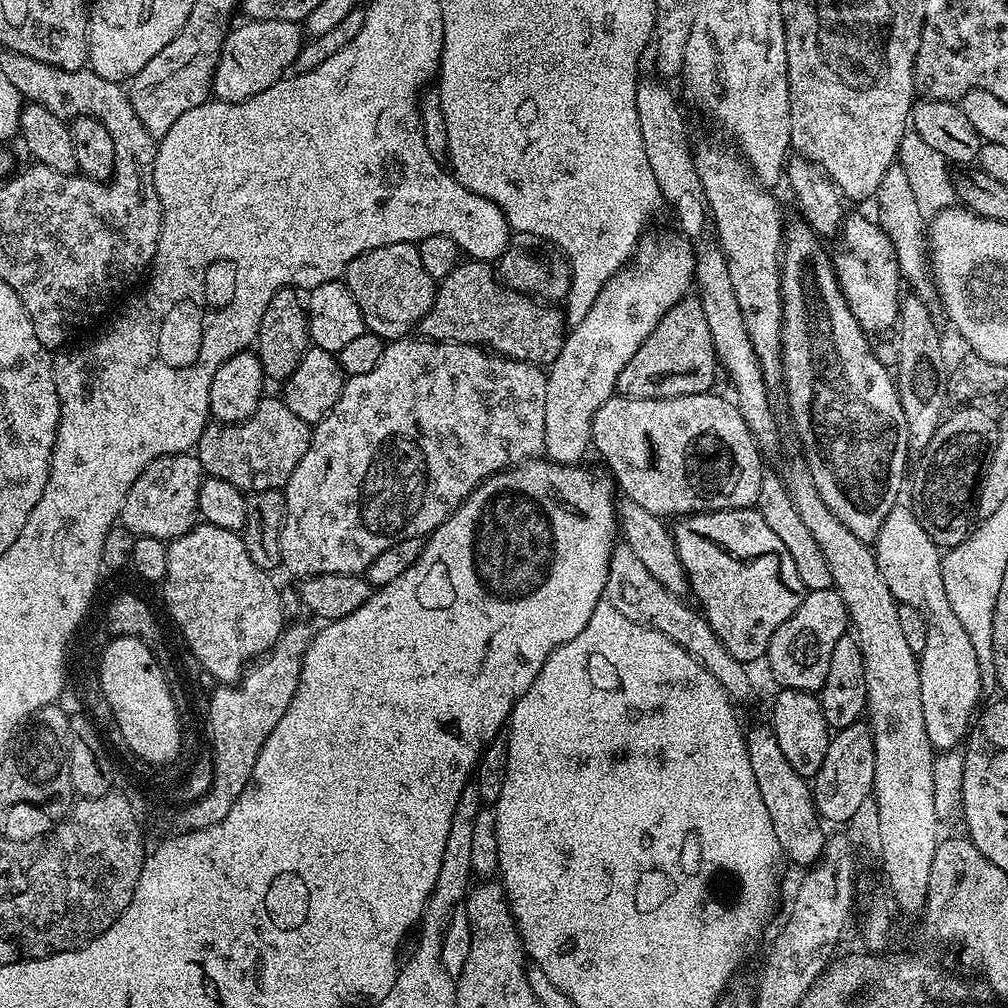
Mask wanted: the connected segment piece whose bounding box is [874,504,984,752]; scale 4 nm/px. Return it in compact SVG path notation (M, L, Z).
M897 504L886 516L874 541L876 565L891 594L900 604L910 605L927 621L926 645L920 653L920 685L923 718L933 749L951 751L967 735L975 706L984 685L974 646L958 621L942 583L939 547L922 530L909 505Z

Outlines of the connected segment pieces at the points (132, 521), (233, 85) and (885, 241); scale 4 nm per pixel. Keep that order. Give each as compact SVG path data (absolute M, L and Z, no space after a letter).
M179 452L173 456L160 456L130 486L130 490L124 499L124 505L120 511L119 523L123 527L130 529L136 536L145 536L146 538L158 538L165 542L177 540L182 534L186 534L198 523L198 490L200 481L205 475L200 460L194 454Z
M245 19L243 23L237 28L235 25L225 35L216 73L212 79L215 99L231 104L236 104L239 100L249 100L254 94L285 79L286 73L295 65L300 49L306 43L305 33L295 20Z
M860 212L845 215L838 233L839 240L841 244L830 256L832 268L854 318L869 334L875 333L875 328L895 329L900 314L902 271L891 240L875 219L867 220Z

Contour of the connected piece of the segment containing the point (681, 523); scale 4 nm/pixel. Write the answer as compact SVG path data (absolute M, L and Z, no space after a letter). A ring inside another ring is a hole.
M755 507L698 512L694 516L677 519L675 524L671 529L672 540L676 544L684 573L688 576L691 595L700 599L699 607L704 619L735 660L763 661L774 630L778 630L778 626L782 626L782 622L786 622L786 618L798 610L806 595L802 578L798 578L798 569L794 567L794 558L790 558L786 546L782 546L782 538L778 538L778 534L766 526L766 518L762 518Z

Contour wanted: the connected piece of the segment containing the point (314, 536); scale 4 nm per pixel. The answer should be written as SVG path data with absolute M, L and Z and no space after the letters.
M405 338L384 345L378 366L366 374L358 374L345 379L344 389L338 402L324 415L320 423L312 429L310 450L294 466L288 483L284 485L284 529L282 530L282 564L296 575L296 578L317 576L318 574L363 573L387 548L397 547L400 540L412 540L415 536L427 537L439 524L442 524L458 507L480 481L495 472L505 471L509 465L539 457L544 451L546 434L546 386L548 373L539 364L528 360L509 360L478 344L452 344L449 340L425 340Z

